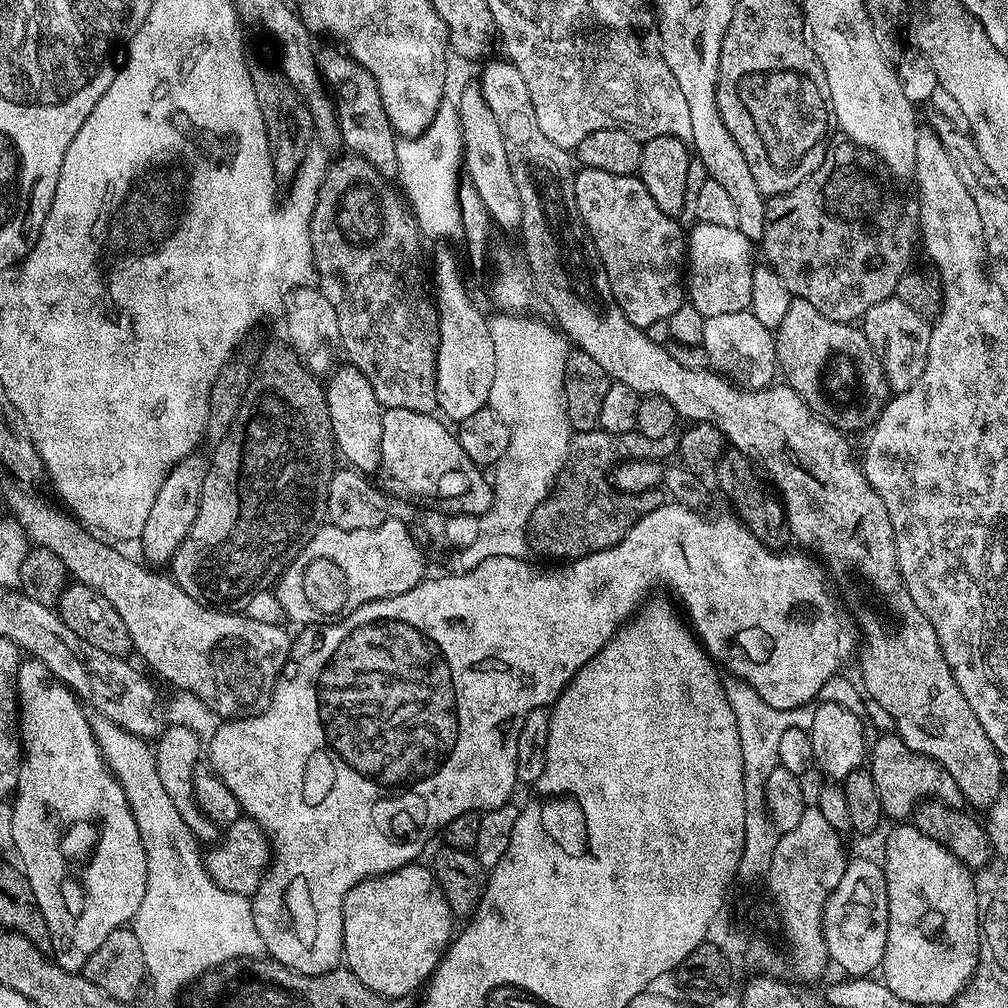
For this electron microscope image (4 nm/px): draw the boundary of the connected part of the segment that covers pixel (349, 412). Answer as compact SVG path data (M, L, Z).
M351 366L337 367L327 381L326 395L332 433L336 439L339 455L343 459L345 456L348 459L345 461L357 472L372 474L375 468L377 471L382 464L386 420L383 415L380 417L382 405L378 402L378 398L374 398L374 390L368 379L357 368Z

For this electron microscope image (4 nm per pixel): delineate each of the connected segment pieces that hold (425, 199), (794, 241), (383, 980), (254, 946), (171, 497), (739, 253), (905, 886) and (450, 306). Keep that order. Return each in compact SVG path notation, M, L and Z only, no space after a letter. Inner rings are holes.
M448 98L441 100L426 131L420 136L397 139L396 157L398 158L398 170L395 179L400 180L400 184L398 183L399 191L410 205L421 233L425 237L459 237L461 235L459 188L462 183L462 149L460 147L460 119L456 113L455 103Z
M847 138L833 139L823 162L793 189L773 196L764 209L763 259L786 282L793 297L810 302L834 322L852 324L872 306L896 295L898 278L909 271L912 251L918 248L918 224L914 212L896 193L894 177L887 165L869 148Z
M413 862L393 872L385 872L383 876L369 876L346 894L342 910L343 963L355 974L358 982L362 982L362 986L379 996L401 998L410 995L415 988L423 989L454 939L454 917L438 886L436 873L431 867L424 865L423 868L422 865Z
M155 751L149 756L124 756L124 764L120 764L120 760L112 764L112 756L104 756L104 761L126 794L128 805L134 814L134 822L138 822L142 850L146 850L146 894L134 917L134 931L142 946L147 983L150 988L152 984L157 998L168 1000L171 996L178 995L184 987L187 989L204 973L220 967L228 960L263 957L264 943L262 934L256 932L251 899L234 894L230 890L222 890L222 886L218 886L210 878L210 874L204 868L201 845L190 826L182 822L182 814L178 814L174 802L170 802L170 797L166 795L166 789L162 787L162 781L158 778ZM120 768L124 768L128 776L117 776Z
M193 454L179 460L170 470L166 482L162 482L162 490L158 490L158 498L154 498L154 507L146 517L146 526L142 526L142 534L138 541L138 547L144 551L143 559L149 565L167 565L178 550L178 546L186 538L190 526L194 526L194 518L198 514L198 506L202 498L202 486L208 476L210 463L207 455L200 455Z
M703 222L691 225L686 236L686 296L691 307L701 312L701 317L749 311L754 267L752 248L753 241L746 239L737 227Z
M900 822L884 844L889 929L882 981L913 1006L951 1005L980 964L980 922L973 869L911 822Z
M450 249L437 250L430 276L436 279L434 303L440 331L436 355L436 402L449 421L461 422L489 407L490 386L494 386L494 342L490 338L489 317L483 316L479 306L472 301L460 273L460 264Z

